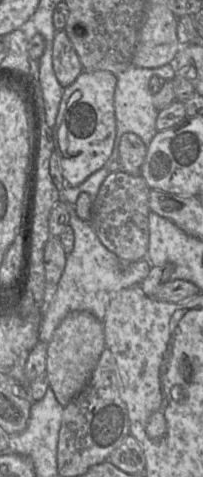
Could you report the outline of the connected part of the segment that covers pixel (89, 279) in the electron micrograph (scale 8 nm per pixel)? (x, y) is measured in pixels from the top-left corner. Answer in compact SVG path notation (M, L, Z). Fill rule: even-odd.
M68 204L68 211L69 225L73 228L75 235L74 248L67 256L66 266L57 286L49 286L46 282L45 314L40 325L39 342L49 343L61 321L73 311L88 311L104 323L106 311L114 295L122 289L139 286L153 267L146 258L135 262L123 262L101 243L90 222L78 217L74 205Z

